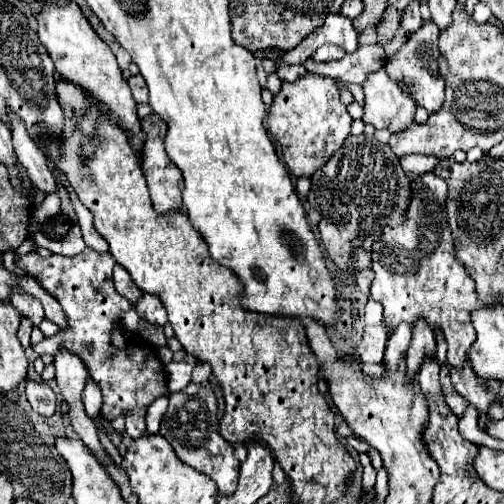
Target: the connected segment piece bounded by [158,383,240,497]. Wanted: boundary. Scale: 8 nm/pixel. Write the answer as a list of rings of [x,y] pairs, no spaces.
[[[190,383],[184,391],[170,395],[170,405],[168,411],[164,413],[158,433],[170,441],[172,449],[176,451],[182,463],[208,475],[218,485],[218,493],[224,497],[224,495],[232,495],[238,487],[240,461],[234,457],[232,445],[220,437],[216,429],[216,421],[218,421],[216,413],[218,413],[218,403],[212,385]]]

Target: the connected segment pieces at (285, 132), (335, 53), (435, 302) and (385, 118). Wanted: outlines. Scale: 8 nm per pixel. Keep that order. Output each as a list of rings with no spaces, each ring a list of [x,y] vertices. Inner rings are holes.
[[[304,75],[294,83],[282,83],[274,103],[268,109],[268,131],[282,147],[284,161],[294,177],[312,177],[322,169],[328,159],[344,145],[350,135],[352,117],[346,111],[346,105],[340,101],[338,83],[330,77]]]
[[[322,45],[322,47],[318,47],[318,49],[314,51],[312,61],[320,61],[320,63],[324,63],[324,61],[340,59],[342,55],[344,55],[344,51],[342,51],[341,47],[336,45]]]
[[[424,173],[412,183],[412,205],[408,209],[408,219],[400,227],[384,229],[384,237],[372,247],[372,271],[374,281],[370,285],[370,297],[384,307],[384,325],[388,331],[394,331],[400,323],[414,327],[418,319],[426,319],[432,329],[440,329],[448,343],[448,365],[460,369],[468,357],[468,349],[476,341],[476,331],[470,321],[470,313],[480,307],[474,281],[468,277],[466,269],[454,257],[452,231],[446,221],[446,183],[434,173]]]
[[[380,69],[368,77],[364,83],[366,103],[364,103],[364,123],[374,125],[376,129],[388,129],[398,133],[408,129],[414,121],[416,105],[414,101],[392,81],[386,69]]]

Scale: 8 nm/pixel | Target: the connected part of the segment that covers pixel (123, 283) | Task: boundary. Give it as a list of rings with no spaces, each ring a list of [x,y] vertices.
[[[122,265],[114,267],[114,287],[120,295],[124,295],[132,305],[138,303],[138,299],[142,297],[142,291],[134,285],[134,281],[130,279],[128,271]]]

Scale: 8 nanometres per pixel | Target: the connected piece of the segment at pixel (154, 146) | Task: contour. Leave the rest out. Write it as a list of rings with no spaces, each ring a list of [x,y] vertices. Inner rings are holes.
[[[150,115],[142,119],[142,129],[146,131],[146,143],[142,149],[142,171],[150,187],[152,205],[158,213],[180,211],[180,193],[184,189],[184,179],[180,177],[180,169],[172,165],[170,157],[164,151],[166,125],[164,121],[160,121],[160,117]]]

